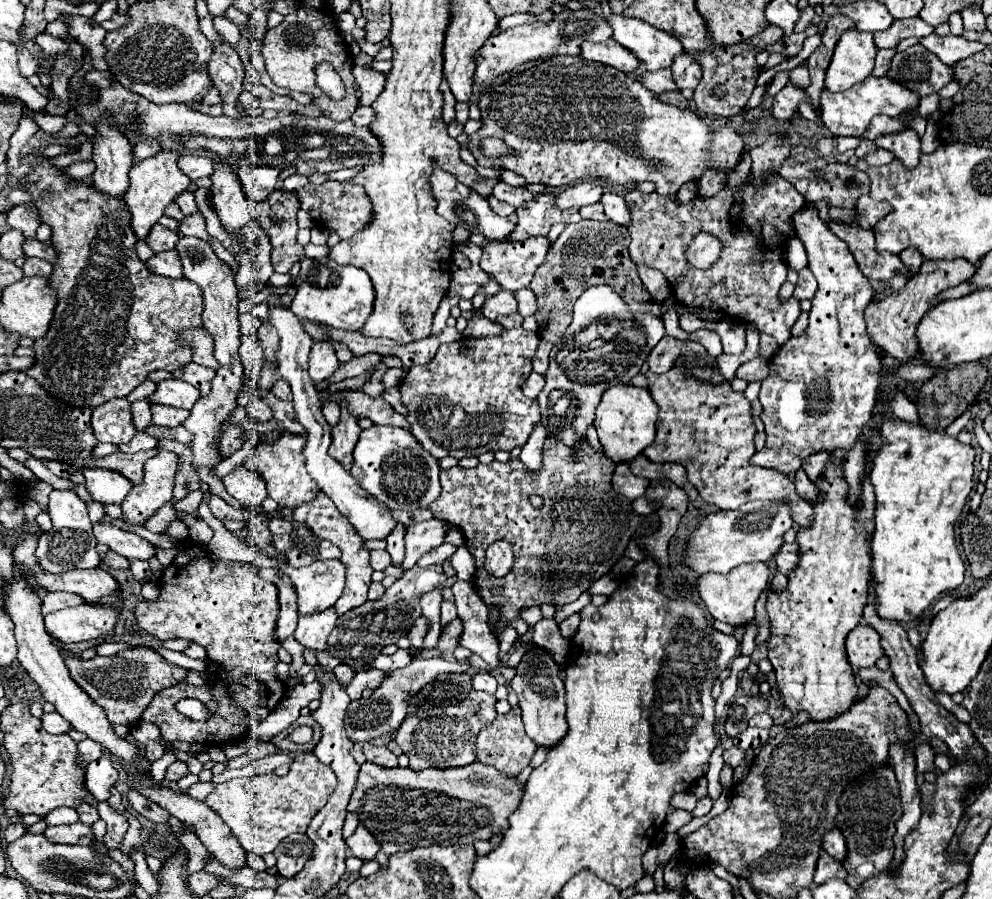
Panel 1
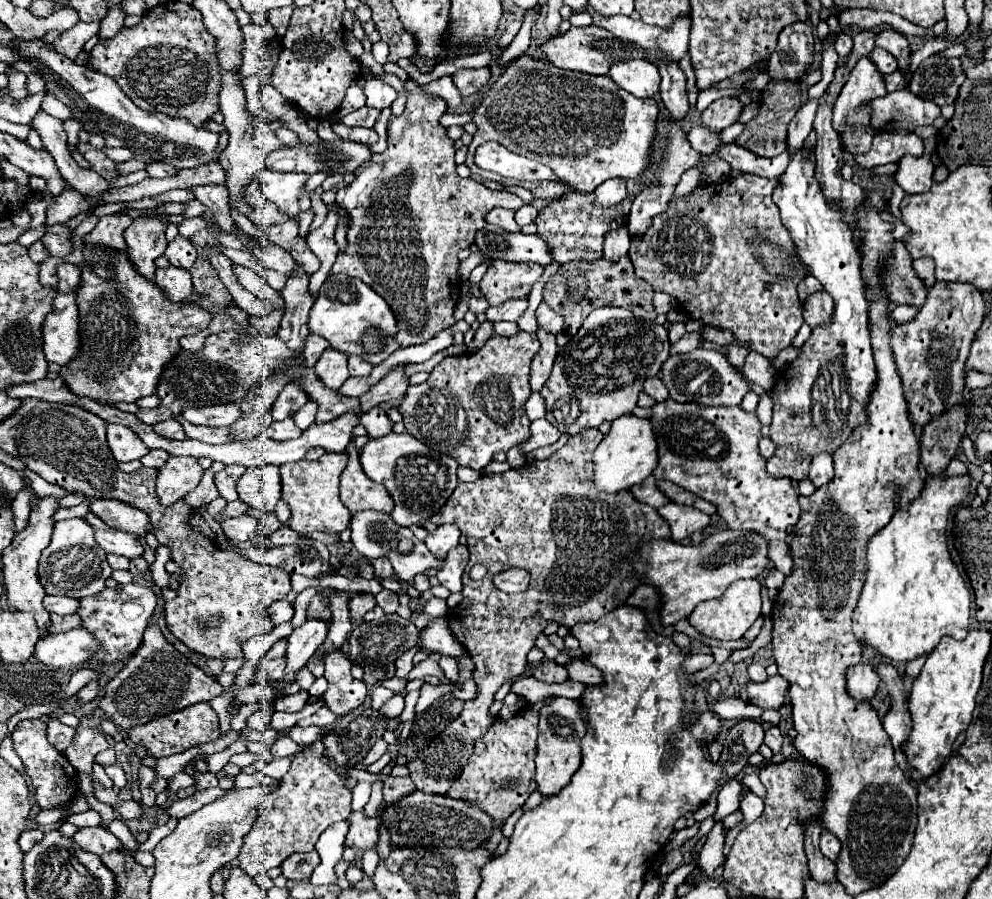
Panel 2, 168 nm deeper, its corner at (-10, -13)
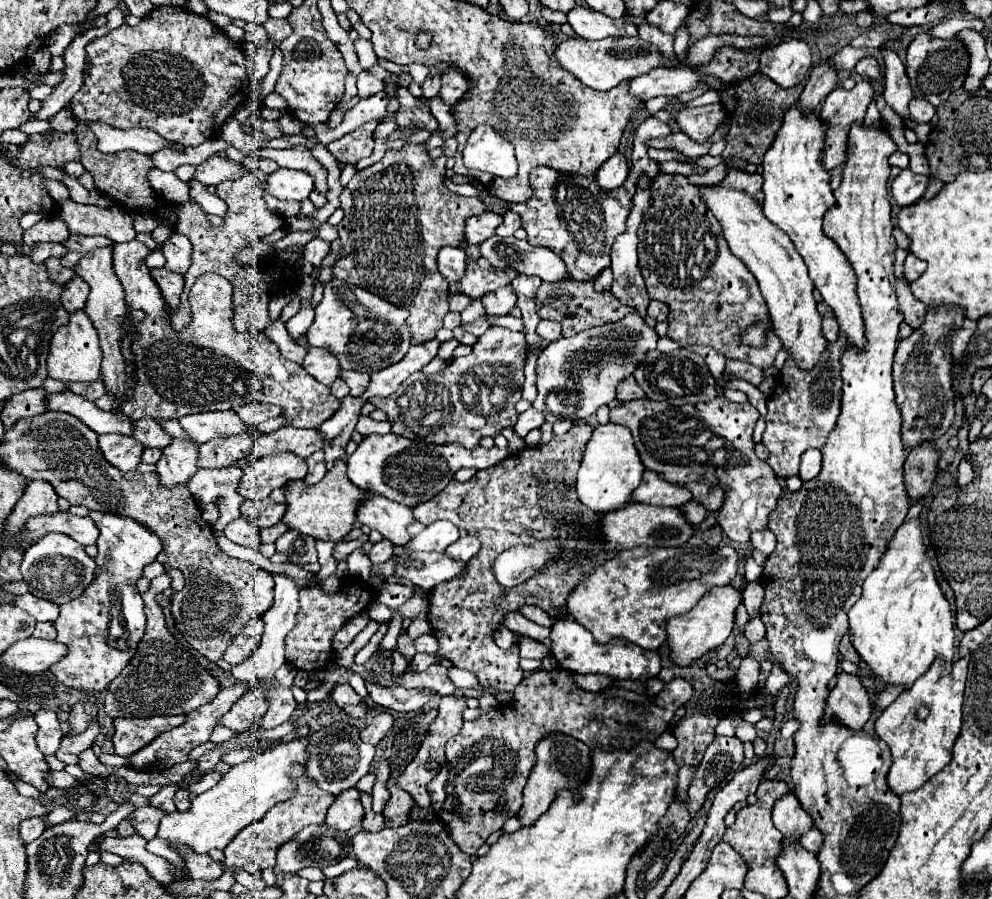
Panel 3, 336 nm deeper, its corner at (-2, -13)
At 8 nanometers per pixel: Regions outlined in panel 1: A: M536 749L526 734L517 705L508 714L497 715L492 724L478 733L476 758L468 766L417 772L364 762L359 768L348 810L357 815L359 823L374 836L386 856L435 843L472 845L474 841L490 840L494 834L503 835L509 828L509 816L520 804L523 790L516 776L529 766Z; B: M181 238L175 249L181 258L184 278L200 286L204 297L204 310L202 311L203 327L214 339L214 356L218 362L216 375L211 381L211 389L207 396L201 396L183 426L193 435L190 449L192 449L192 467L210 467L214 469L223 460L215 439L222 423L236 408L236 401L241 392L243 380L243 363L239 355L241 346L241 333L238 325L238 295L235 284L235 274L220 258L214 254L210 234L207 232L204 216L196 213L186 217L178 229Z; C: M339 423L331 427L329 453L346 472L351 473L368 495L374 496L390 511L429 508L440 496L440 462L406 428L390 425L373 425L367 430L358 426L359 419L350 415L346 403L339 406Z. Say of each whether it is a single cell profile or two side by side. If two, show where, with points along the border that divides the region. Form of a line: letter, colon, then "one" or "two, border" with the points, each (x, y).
A: two, border (475, 761), (491, 765), (500, 772), (515, 777)
B: two, border (181, 235), (185, 234), (203, 238), (210, 245)
C: two, border (361, 430), (352, 451), (351, 472)

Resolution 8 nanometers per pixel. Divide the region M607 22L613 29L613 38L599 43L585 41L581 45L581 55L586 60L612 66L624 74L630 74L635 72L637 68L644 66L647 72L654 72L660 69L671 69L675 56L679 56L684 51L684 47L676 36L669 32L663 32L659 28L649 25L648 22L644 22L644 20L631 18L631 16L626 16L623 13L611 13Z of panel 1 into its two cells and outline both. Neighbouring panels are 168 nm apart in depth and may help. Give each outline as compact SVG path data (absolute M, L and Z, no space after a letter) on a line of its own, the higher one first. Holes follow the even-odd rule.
M611 13L607 22L613 29L613 39L616 43L622 44L636 55L647 72L671 69L675 56L684 51L676 36L663 32L644 20L631 18L623 13Z
M609 38L599 43L585 41L581 45L581 55L586 60L591 60L605 66L612 66L624 74L630 74L642 67L642 63L628 48L617 44L616 40Z

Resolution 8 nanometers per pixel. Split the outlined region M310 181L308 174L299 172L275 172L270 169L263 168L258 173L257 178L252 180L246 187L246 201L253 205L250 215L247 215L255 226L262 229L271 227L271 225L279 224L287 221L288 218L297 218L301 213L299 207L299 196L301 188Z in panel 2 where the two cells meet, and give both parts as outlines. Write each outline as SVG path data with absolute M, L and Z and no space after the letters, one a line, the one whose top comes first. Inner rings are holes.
M263 168L258 173L260 191L279 213L297 218L301 213L299 196L301 188L310 181L308 174L299 172L275 172Z
M258 178L248 184L245 194L246 201L253 205L253 210L247 216L254 221L255 226L266 229L271 225L287 221L288 216L279 213L275 205L270 204L263 192L260 191Z

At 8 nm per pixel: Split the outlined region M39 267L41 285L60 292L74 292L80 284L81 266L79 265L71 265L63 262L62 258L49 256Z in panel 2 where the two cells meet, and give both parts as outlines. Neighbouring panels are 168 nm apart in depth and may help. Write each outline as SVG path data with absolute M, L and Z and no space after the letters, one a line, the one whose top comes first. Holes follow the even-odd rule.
M49 256L43 263L39 266L40 270L38 272L39 281L41 285L53 288L57 290L59 279L56 276L55 269L57 265L62 264L63 259L54 256Z
M62 262L57 265L56 276L59 279L57 290L60 292L74 292L80 284L81 266Z

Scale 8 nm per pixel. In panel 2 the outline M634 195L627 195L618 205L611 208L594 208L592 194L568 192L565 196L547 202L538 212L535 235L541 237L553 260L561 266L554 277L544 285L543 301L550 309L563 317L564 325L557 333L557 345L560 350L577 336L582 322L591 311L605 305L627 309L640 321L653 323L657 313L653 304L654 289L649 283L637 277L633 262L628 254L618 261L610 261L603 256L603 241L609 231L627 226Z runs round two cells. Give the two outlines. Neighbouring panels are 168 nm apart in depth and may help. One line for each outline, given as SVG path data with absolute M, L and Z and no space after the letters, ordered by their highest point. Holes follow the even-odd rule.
M568 192L563 197L547 202L544 209L538 212L535 235L543 239L548 251L553 255L553 260L560 264L577 259L594 261L603 257L605 234L627 226L627 217L634 199L635 196L629 194L626 200L611 208L594 208L592 194Z
M628 254L618 261L610 261L606 257L599 257L594 261L568 261L563 263L554 277L544 285L543 301L550 309L563 317L564 325L557 333L557 345L560 350L567 347L567 343L577 336L582 322L591 311L605 305L613 305L627 309L640 321L653 323L657 313L653 304L654 289L649 283L637 277L633 262Z

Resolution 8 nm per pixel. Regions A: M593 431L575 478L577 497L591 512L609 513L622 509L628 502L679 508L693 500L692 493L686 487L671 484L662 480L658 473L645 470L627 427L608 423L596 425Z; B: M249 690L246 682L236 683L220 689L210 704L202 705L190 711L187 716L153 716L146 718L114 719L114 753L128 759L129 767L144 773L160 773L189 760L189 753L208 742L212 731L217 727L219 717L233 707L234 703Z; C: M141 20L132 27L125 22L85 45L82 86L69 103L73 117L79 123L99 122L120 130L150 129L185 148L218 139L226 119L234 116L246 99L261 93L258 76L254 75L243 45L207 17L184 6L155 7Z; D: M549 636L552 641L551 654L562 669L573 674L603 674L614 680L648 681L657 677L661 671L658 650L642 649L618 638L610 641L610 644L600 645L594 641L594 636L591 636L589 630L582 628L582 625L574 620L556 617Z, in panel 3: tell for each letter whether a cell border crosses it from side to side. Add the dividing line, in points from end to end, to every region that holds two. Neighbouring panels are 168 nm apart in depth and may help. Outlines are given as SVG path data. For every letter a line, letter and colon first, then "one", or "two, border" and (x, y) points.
A: two, border (644, 469), (639, 484), (631, 492), (631, 501)
B: two, border (187, 716), (178, 726), (160, 732), (145, 745), (125, 757)
C: one
D: one

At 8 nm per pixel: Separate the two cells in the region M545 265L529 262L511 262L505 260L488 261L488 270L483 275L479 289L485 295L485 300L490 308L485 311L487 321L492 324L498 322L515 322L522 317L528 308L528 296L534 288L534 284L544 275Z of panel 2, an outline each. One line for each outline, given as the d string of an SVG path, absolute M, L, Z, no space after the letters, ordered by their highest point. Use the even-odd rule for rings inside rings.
M488 261L488 270L481 277L479 289L490 306L511 300L528 300L534 284L544 275L544 267L545 265L533 261Z
M527 299L511 300L501 305L490 306L485 311L487 321L492 324L498 324L498 322L515 322L522 317L524 311L528 308Z

